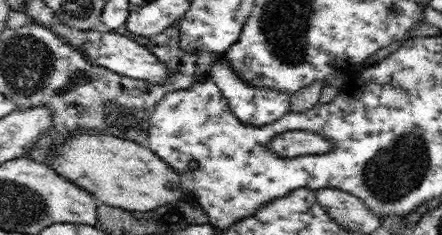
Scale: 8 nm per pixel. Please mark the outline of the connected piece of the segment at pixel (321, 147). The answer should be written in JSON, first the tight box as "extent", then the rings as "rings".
{"extent":[266,130,334,158],"rings":[[[308,130],[281,133],[266,146],[278,156],[291,158],[304,154],[322,154],[334,149],[334,144],[328,138]]]}

